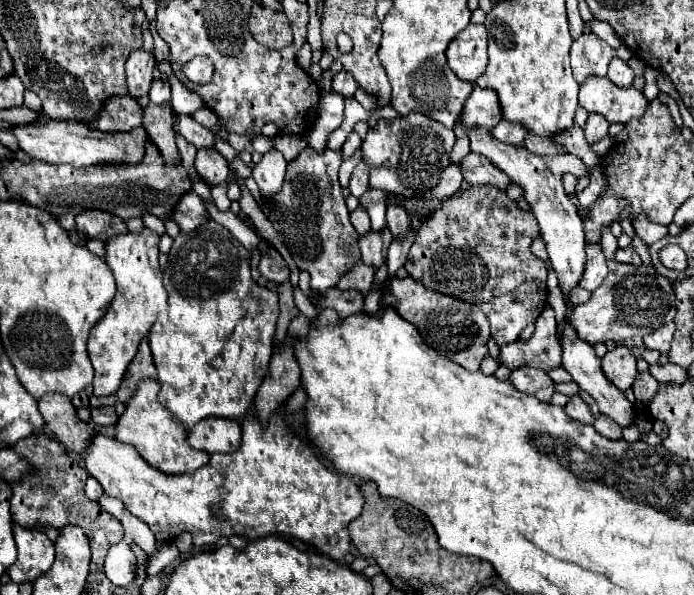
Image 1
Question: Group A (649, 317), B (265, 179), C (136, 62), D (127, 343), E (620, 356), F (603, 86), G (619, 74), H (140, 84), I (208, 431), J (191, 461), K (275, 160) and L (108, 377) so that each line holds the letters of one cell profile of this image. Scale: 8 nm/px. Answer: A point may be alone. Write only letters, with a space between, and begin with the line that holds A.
A
B K
C H
D L
E
F
G
I
J

